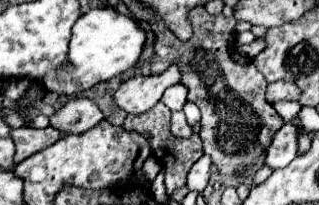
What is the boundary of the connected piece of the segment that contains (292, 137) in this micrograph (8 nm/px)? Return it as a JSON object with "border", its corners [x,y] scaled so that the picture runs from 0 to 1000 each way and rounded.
{"border":[[[890,600],[884,629],[859,659],[853,707],[840,717],[840,756],[834,756],[834,805],[846,805],[853,824],[878,824],[897,815],[934,746],[934,610],[922,600]]]}

